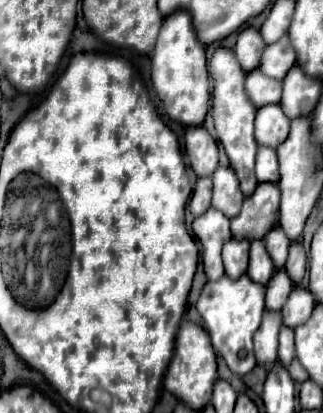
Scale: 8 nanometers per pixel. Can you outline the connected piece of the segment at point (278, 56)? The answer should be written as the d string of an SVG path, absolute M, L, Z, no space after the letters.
M283 36L279 42L267 46L267 50L263 52L263 62L259 70L263 70L263 74L267 74L269 78L283 80L291 66L295 66L295 50L289 38Z

